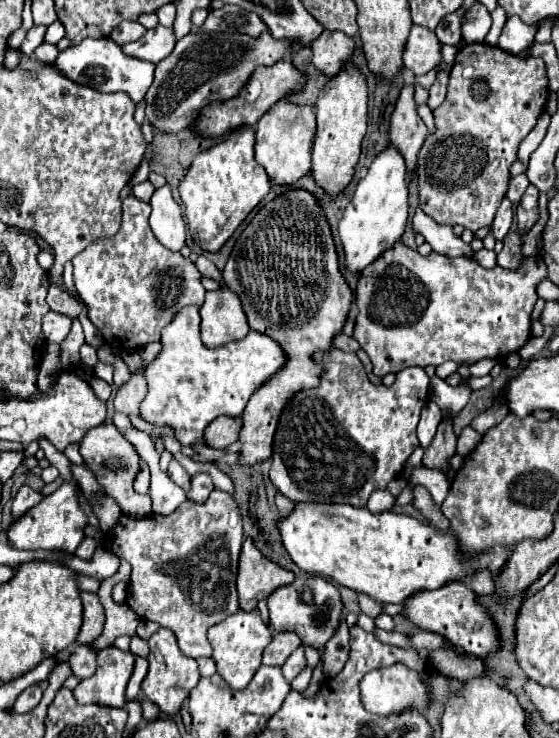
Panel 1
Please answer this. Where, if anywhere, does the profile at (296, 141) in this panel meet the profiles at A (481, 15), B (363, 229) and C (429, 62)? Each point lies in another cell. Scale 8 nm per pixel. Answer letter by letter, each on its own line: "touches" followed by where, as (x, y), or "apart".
A: apart
B: apart
C: apart

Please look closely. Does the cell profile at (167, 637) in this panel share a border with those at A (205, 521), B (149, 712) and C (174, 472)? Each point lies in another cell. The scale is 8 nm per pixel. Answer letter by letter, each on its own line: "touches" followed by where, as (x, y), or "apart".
A: touches (178, 643)
B: touches (152, 702)
C: apart

